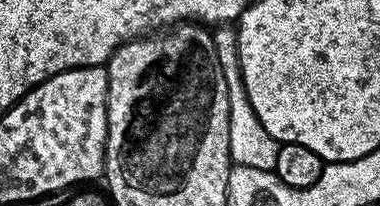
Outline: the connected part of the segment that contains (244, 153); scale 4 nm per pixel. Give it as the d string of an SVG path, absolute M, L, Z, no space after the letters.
M220 25L212 31L214 49L218 53L218 65L222 65L222 77L226 77L226 89L230 97L230 158L233 164L246 169L262 169L263 171L275 171L278 165L278 149L280 142L270 133L266 133L266 125L258 121L258 113L250 105L246 97L246 85L242 81L242 69L238 57L238 45L236 44L236 27L232 25Z

